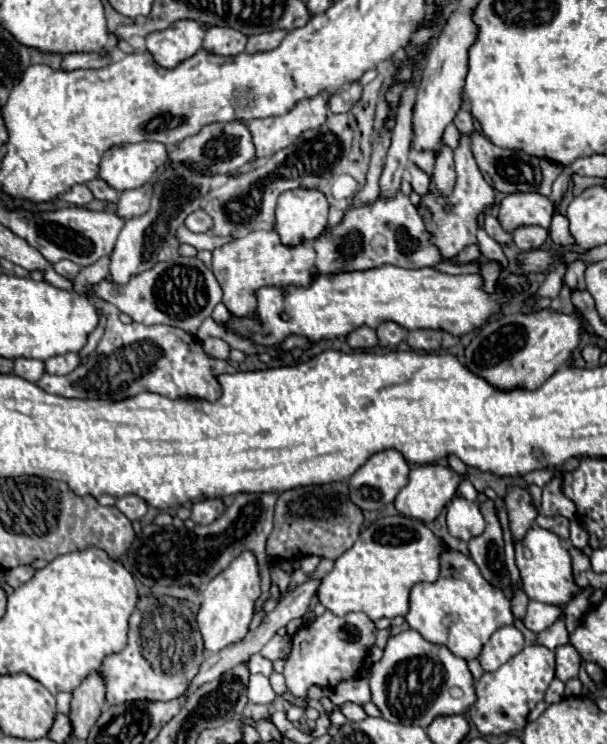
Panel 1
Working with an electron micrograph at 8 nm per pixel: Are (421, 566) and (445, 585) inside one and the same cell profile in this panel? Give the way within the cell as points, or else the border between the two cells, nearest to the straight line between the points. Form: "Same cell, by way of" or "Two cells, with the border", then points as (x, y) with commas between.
Two cells, with the border (405, 617), (409, 612), (411, 589), (418, 582), (435, 582), (438, 579), (440, 573), (438, 556), (444, 545)

